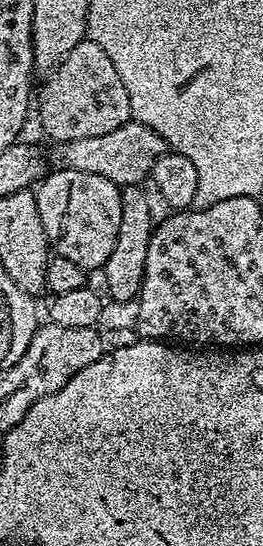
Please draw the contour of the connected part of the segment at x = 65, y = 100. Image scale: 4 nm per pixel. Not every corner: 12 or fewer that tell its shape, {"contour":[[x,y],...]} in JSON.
{"contour":[[81,40],[49,73],[36,116],[54,142],[132,118],[112,58]]}

